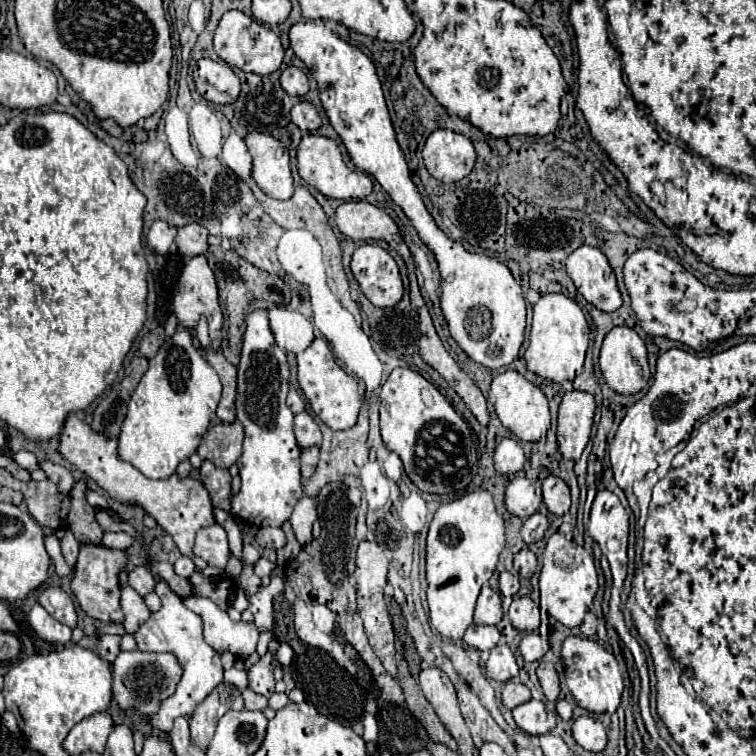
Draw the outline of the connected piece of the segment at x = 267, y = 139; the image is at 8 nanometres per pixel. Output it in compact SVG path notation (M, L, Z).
M248 133L248 151L252 155L252 177L258 187L274 199L290 199L294 193L288 147L272 135Z

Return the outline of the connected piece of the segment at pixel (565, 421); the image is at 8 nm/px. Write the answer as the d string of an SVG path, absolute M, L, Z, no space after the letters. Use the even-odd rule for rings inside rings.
M570 391L558 411L558 451L564 459L578 461L590 441L596 403L590 393Z

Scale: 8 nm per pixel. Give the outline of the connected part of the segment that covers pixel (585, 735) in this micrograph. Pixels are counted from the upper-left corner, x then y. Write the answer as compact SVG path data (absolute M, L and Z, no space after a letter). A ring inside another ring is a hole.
M578 717L572 725L572 737L586 751L604 751L608 743L604 725L594 717Z

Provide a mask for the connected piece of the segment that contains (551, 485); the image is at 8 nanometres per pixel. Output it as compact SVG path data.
M550 475L542 483L542 493L544 493L544 503L548 511L556 515L564 515L570 509L570 487L566 485L564 479Z

